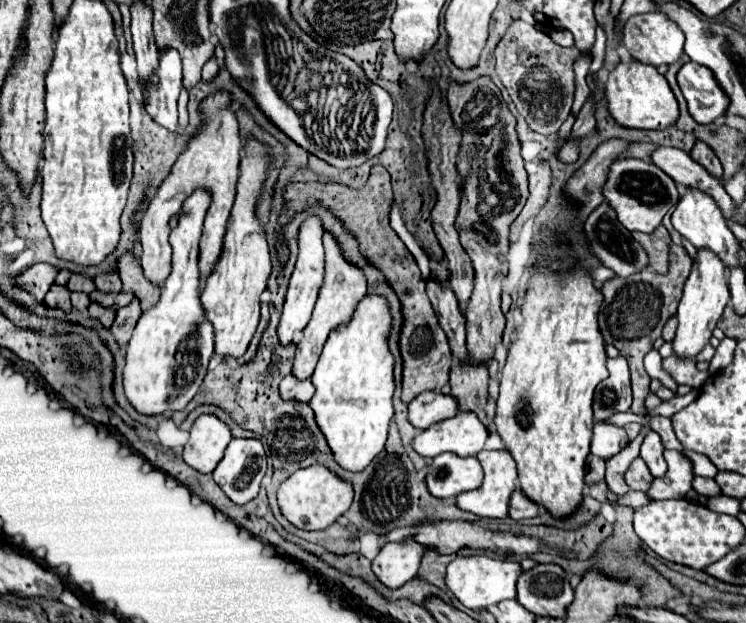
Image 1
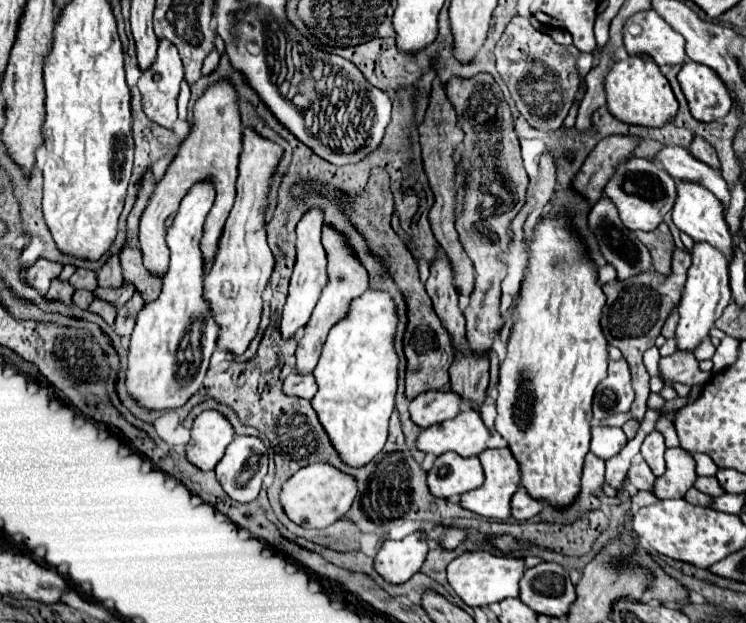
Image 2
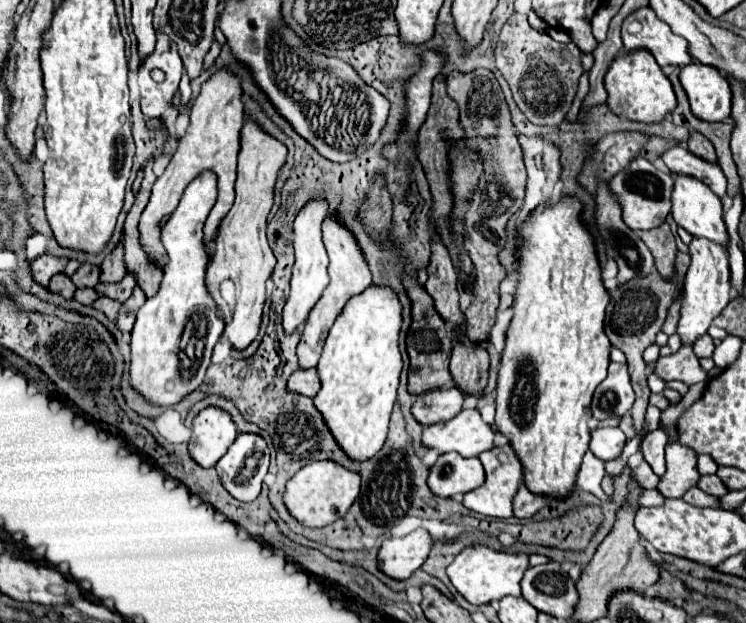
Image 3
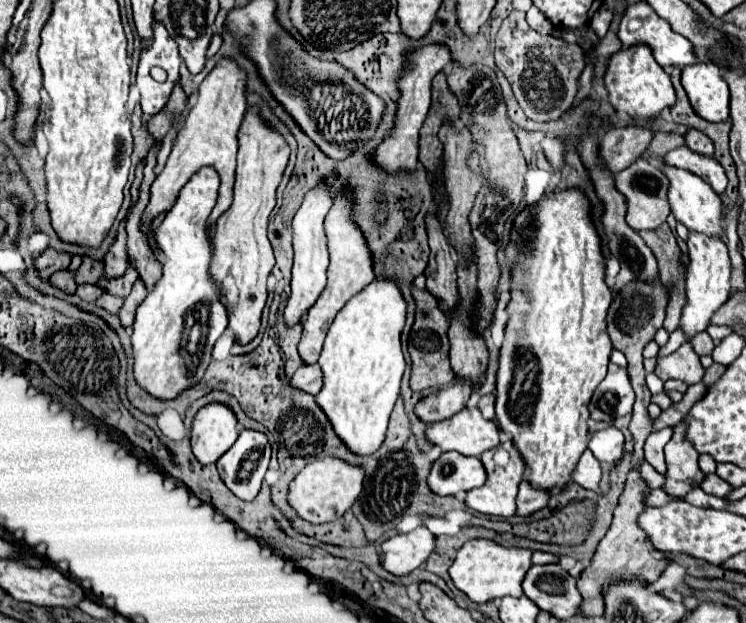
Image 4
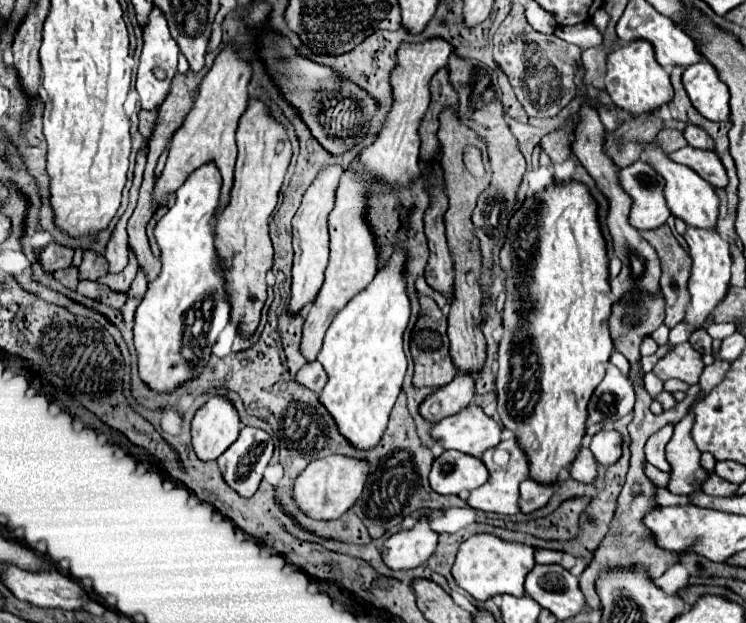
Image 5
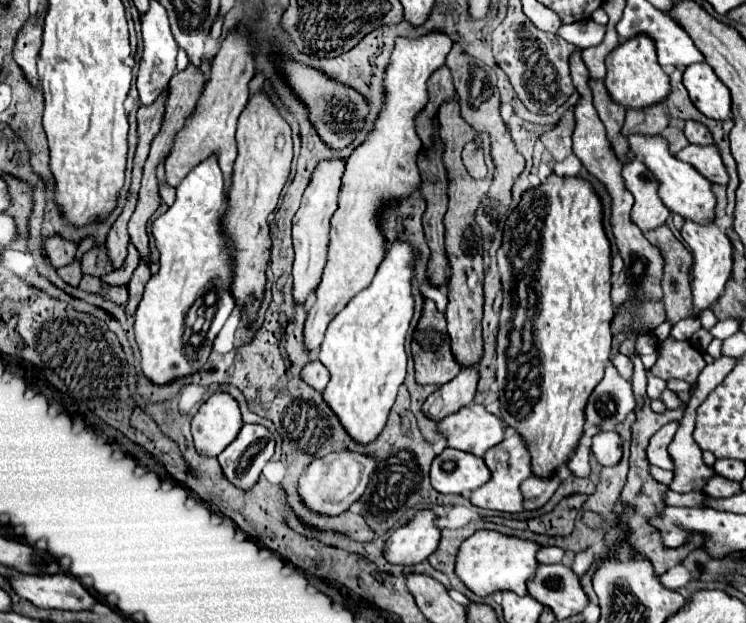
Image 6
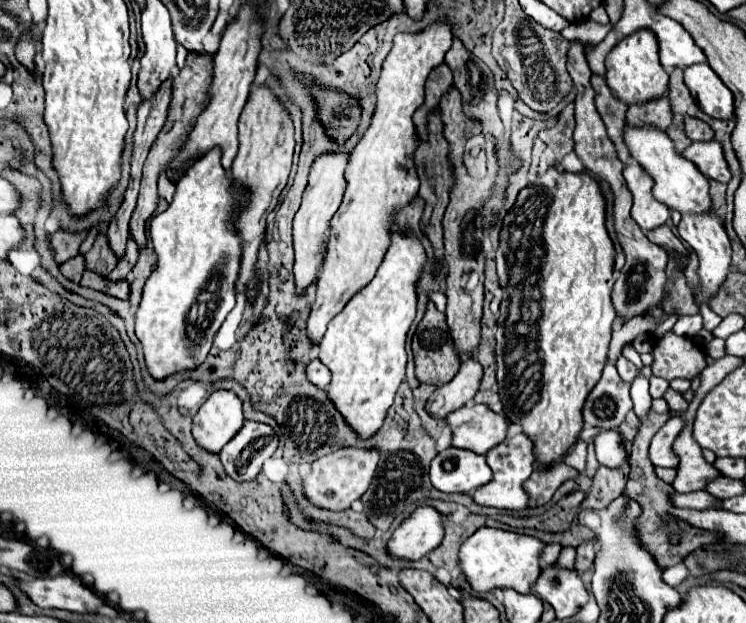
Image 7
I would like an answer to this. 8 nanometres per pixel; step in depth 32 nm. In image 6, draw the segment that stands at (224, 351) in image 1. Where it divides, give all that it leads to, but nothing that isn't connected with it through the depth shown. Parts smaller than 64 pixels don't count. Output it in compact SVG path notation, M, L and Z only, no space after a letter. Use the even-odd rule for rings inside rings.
M254 94L248 100L238 120L238 158L234 164L234 182L230 188L228 208L224 210L224 236L236 244L236 276L232 278L232 298L236 306L248 312L248 326L254 324L258 308L264 298L266 268L270 264L270 234L268 216L278 204L280 190L290 174L292 162L292 136L290 126L280 118L278 110L264 94Z

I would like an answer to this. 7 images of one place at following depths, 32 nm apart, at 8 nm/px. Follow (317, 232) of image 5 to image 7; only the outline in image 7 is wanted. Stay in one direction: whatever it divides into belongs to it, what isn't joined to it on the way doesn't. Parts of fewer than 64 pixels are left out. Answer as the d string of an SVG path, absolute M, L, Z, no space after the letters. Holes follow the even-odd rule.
M338 152L338 154L324 154L316 158L312 170L310 170L310 180L302 196L302 206L294 216L294 252L296 252L296 262L294 262L294 280L296 280L296 294L302 296L306 290L316 284L324 254L326 254L326 240L328 240L328 230L330 230L330 218L340 206L340 198L344 194L344 170L348 166L348 156L350 152Z

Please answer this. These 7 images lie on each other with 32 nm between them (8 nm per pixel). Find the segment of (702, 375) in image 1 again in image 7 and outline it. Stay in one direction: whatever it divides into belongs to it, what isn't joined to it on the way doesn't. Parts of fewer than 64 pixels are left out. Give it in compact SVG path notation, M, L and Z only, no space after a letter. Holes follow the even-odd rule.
M674 332L656 340L652 354L652 374L664 380L694 380L706 368L704 350L692 338L680 338Z

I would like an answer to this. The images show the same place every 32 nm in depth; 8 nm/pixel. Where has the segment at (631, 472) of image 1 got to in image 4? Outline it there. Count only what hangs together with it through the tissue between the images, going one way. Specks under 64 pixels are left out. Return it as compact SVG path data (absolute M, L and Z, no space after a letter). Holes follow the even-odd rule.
M640 462L638 472L640 472L642 480L648 484L648 488L660 488L664 484L664 476L658 474L654 468L650 468L648 462Z

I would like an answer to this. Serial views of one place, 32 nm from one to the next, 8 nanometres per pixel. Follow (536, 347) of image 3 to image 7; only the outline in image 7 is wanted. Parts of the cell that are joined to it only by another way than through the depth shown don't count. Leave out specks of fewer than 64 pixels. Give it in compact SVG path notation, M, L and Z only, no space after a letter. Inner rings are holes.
M550 168L532 188L536 192L520 192L516 206L506 214L496 250L502 288L496 330L496 378L504 404L502 414L510 424L522 426L526 436L532 436L538 468L550 468L576 444L584 424L584 400L608 364L610 326L616 318L610 300L614 246L604 226L604 196L592 176L584 172L560 174L556 168Z

